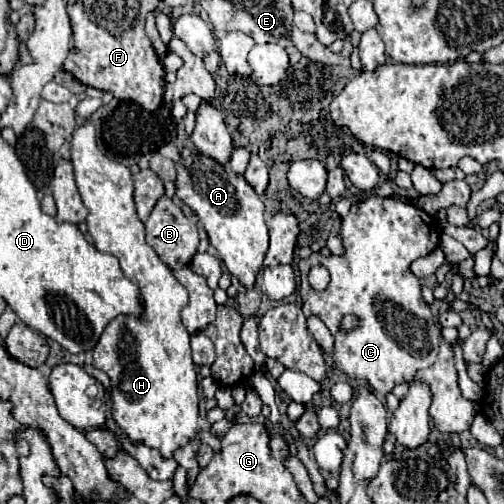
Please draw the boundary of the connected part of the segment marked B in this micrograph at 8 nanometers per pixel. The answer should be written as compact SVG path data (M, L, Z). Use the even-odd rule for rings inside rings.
M161 196L157 200L153 212L149 214L149 220L145 222L145 230L147 230L147 244L157 252L157 256L171 270L179 270L179 268L187 266L197 252L197 246L199 246L197 226L191 224L191 220L183 214L183 210L179 206L175 206L173 200L167 196Z

